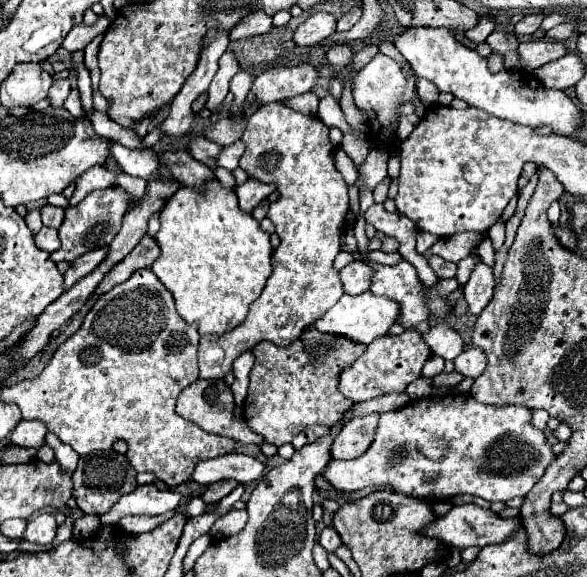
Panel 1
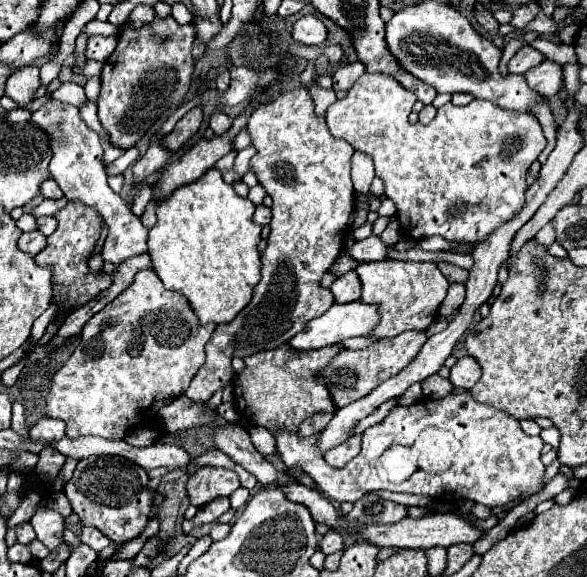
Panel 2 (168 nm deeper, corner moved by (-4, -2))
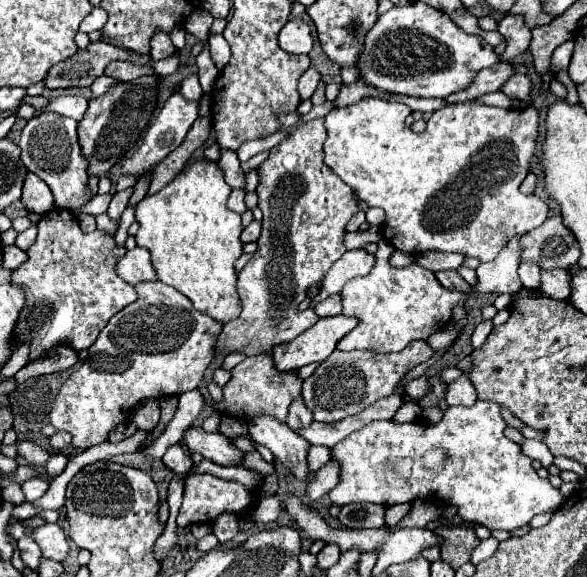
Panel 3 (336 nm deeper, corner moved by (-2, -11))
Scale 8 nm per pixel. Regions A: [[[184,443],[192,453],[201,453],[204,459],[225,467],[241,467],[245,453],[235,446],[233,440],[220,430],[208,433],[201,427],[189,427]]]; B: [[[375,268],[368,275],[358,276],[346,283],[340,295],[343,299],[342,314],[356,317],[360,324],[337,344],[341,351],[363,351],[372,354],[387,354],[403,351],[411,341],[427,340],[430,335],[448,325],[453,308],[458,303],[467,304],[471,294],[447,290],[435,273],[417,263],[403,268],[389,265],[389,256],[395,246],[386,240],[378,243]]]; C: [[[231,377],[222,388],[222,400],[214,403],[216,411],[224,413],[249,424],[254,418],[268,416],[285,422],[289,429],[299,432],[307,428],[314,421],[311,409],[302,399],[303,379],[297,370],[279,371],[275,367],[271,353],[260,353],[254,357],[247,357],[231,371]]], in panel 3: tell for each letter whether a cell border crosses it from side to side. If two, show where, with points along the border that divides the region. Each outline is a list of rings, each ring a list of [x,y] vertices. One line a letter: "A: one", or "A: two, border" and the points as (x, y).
A: one
B: one
C: two, border (301, 397), (299, 396), (291, 404), (284, 421)

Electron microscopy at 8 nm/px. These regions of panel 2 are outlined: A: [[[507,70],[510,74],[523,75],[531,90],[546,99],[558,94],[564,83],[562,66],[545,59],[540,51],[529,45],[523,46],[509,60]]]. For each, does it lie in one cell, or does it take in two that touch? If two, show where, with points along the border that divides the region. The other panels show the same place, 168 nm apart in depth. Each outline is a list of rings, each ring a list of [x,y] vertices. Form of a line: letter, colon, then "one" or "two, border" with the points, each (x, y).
A: two, border (546, 59), (543, 59), (522, 74)

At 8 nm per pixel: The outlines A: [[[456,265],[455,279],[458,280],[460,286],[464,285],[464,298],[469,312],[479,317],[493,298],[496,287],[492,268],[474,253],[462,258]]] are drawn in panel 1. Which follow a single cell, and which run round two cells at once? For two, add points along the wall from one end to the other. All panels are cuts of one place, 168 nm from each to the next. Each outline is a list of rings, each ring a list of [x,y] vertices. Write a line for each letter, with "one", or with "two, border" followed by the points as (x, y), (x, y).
A: two, border (475, 254), (474, 266), (464, 285)

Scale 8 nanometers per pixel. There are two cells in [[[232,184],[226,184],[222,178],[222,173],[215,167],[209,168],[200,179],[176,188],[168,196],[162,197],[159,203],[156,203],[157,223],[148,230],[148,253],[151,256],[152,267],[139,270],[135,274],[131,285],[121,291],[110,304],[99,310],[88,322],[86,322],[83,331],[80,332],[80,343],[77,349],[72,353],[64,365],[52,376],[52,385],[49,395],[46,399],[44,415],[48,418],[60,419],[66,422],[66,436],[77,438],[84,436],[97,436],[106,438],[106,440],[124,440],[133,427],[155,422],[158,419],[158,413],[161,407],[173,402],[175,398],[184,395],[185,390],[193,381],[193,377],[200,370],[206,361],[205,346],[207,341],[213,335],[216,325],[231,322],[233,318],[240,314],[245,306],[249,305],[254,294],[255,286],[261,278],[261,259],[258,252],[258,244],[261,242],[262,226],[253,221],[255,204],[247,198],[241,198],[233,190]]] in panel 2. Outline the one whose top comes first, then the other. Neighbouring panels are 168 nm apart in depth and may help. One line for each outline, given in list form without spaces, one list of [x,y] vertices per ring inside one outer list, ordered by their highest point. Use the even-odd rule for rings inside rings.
[[[215,167],[209,168],[200,179],[176,188],[156,203],[157,223],[148,230],[148,253],[152,269],[168,290],[181,292],[189,299],[190,306],[199,317],[201,325],[221,325],[231,322],[249,305],[255,286],[261,278],[261,259],[258,244],[261,242],[262,226],[253,221],[255,204],[241,198],[226,184],[222,173]]]
[[[152,267],[139,270],[131,285],[99,310],[80,332],[80,343],[52,376],[44,415],[66,422],[66,436],[97,436],[124,440],[133,427],[155,422],[161,407],[184,395],[193,377],[206,361],[205,346],[216,325],[201,325],[199,317],[181,292],[168,290]]]

